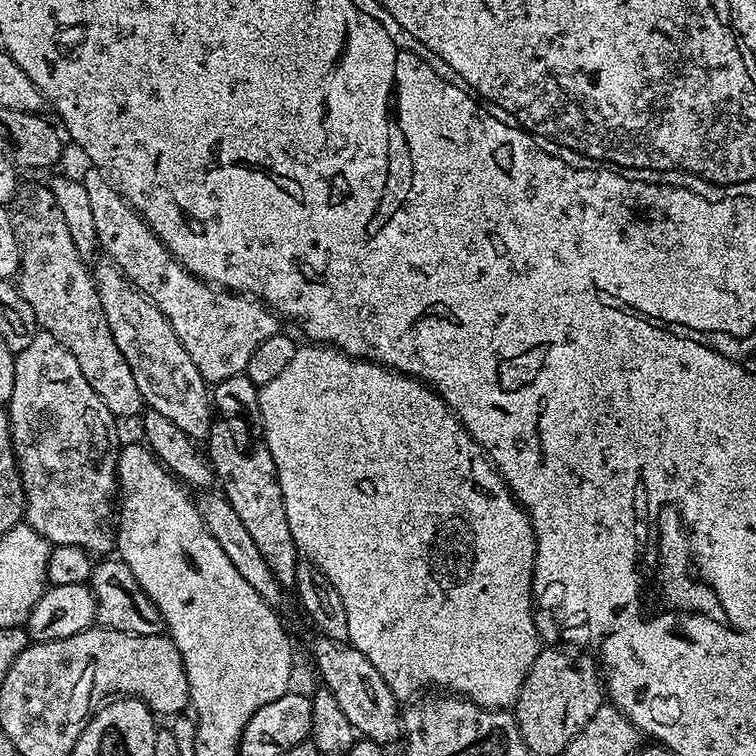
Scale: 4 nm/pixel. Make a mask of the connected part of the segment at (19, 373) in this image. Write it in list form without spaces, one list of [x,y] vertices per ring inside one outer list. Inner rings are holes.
[[[37,331],[34,342],[30,342],[30,346],[26,346],[26,350],[15,353],[15,358],[14,390],[8,399],[6,411],[8,425],[12,430],[12,449],[16,455],[16,465],[20,468],[20,477],[24,487],[24,520],[31,528],[38,530],[38,534],[42,534],[42,538],[46,538],[49,545],[78,546],[93,554],[111,553],[116,546],[116,529],[118,527],[118,477],[116,471],[122,447],[122,439],[120,440],[119,434],[116,433],[117,417],[112,415],[106,402],[102,402],[102,398],[98,398],[98,394],[94,394],[94,386],[90,386],[90,382],[86,382],[86,374],[82,374],[82,369],[78,366],[74,354],[70,354],[70,350],[66,350],[66,346],[62,346],[62,342],[58,342],[58,338],[54,338],[49,332]]]

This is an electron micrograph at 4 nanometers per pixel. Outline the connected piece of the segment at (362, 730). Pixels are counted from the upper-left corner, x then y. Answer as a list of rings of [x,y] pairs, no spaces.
[[[323,636],[320,644],[325,648],[314,649],[312,660],[324,679],[321,680],[323,687],[334,694],[338,706],[342,706],[357,733],[365,740],[373,740],[375,744],[392,746],[396,739],[397,743],[402,736],[402,708],[390,686],[386,686],[382,674],[370,666],[370,658],[347,642],[339,644]]]

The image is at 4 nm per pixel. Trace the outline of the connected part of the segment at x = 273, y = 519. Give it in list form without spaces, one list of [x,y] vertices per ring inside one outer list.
[[[213,419],[206,441],[206,455],[218,481],[219,491],[229,500],[243,526],[246,526],[247,533],[254,538],[260,555],[266,560],[281,589],[288,590],[296,583],[296,571],[302,563],[302,557],[296,551],[294,534],[290,534],[290,522],[286,518],[286,506],[274,458],[263,439],[256,437],[255,440],[248,428],[251,427],[247,420]]]

